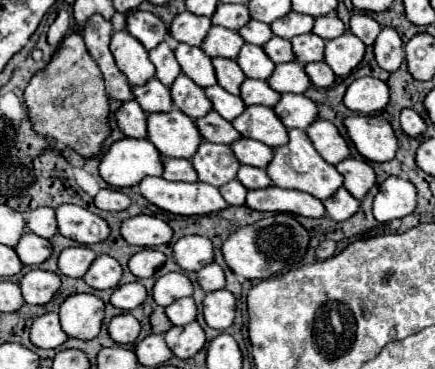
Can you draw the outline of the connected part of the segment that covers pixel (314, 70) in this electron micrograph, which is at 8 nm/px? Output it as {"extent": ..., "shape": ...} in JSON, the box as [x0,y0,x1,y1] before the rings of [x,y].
{"extent":[305,61,335,87],"shape":[[[321,61],[321,63],[307,63],[305,65],[305,73],[309,75],[309,79],[313,81],[313,85],[315,87],[333,87],[333,83],[335,83],[335,73],[331,71],[331,67],[325,63],[325,61]]]}

